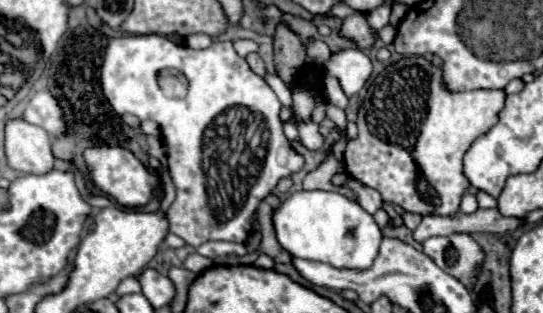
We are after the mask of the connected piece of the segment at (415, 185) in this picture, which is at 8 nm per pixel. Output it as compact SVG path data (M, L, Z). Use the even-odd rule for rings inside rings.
M422 56L402 58L384 72L380 72L368 86L368 94L358 110L358 136L348 140L344 150L344 168L354 180L380 192L384 202L400 206L404 212L420 216L454 216L460 206L462 194L470 182L462 174L462 158L472 142L484 136L496 122L504 106L504 90L472 90L472 92L446 92L440 82L440 66L430 64Z

